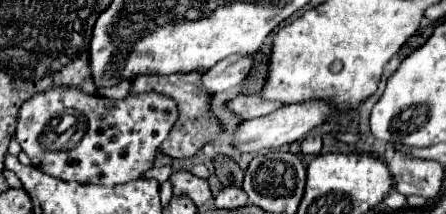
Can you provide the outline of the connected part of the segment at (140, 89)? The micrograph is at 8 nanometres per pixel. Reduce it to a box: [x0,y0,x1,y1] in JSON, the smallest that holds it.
[131,73,219,157]

